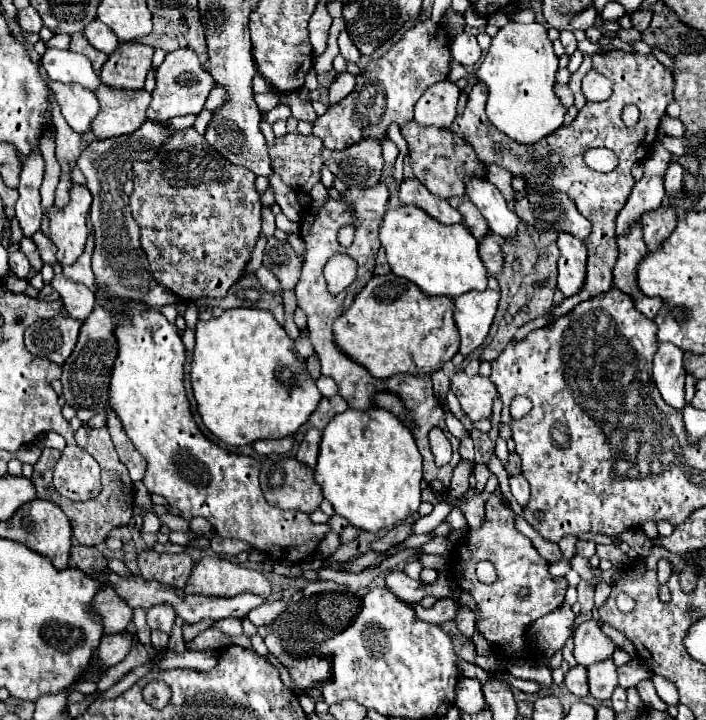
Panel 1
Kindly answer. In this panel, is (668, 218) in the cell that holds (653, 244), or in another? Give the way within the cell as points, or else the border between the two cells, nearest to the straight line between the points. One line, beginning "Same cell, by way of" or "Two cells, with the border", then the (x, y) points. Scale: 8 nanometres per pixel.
Same cell, by way of (662, 231)

